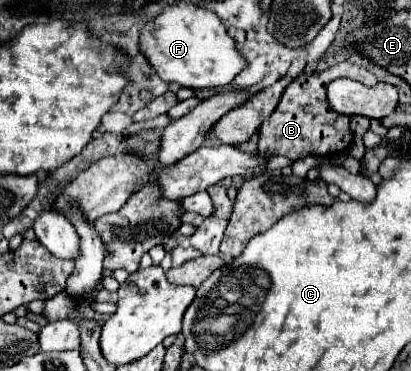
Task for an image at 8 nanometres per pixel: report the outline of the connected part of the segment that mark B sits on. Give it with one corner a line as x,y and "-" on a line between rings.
337,63
325,71
319,73
301,73
295,77
287,89
281,95
281,101
277,109
271,113
271,117
259,127
259,153
261,155
283,155
291,161
303,159
307,155
329,155
335,151
349,149
353,141
353,133
349,129
349,117
335,113
327,99
325,91
331,81
337,77
347,77
347,79
359,79
365,85
377,85
379,79
365,67
355,65
355,63

